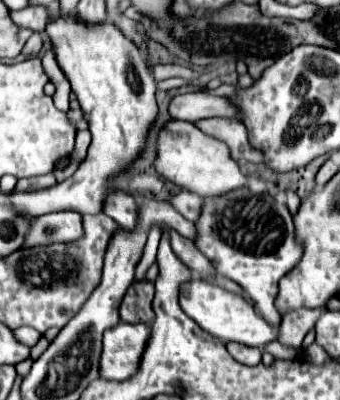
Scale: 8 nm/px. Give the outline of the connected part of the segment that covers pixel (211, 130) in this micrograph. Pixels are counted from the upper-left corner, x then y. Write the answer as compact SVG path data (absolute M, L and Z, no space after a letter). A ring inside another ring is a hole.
M199 119L193 125L199 127L201 131L205 131L205 135L227 143L233 159L263 163L261 151L255 151L249 145L247 129L241 127L241 123L237 119Z

